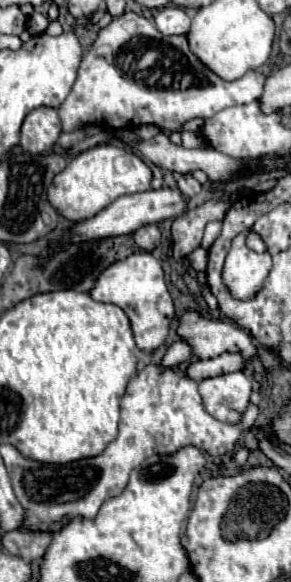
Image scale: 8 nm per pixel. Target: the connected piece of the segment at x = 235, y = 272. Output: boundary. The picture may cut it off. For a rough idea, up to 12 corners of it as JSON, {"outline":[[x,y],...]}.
{"outline":[[232,240],[222,280],[236,300],[254,298],[272,268],[268,252]]}

